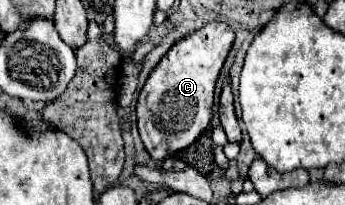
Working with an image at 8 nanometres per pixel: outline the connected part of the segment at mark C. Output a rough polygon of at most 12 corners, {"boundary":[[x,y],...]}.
{"boundary":[[208,23],[176,41],[136,105],[154,161],[212,121],[236,35]]}

